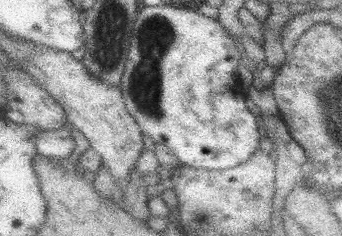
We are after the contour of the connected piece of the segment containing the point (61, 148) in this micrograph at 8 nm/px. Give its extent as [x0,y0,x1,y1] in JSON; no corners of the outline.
[33,124,75,160]

